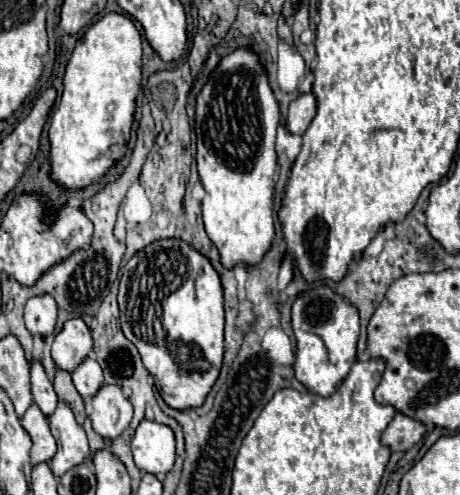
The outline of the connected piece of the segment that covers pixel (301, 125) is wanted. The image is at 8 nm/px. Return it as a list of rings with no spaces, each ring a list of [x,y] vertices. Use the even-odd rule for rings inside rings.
[[[312,92],[300,94],[296,100],[290,102],[286,128],[292,134],[304,134],[304,130],[310,126],[312,118],[316,116],[316,98]]]

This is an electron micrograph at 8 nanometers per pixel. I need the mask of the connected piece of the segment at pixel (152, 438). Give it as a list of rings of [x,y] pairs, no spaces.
[[[142,420],[132,438],[132,454],[138,470],[168,474],[174,466],[174,432],[164,424]]]

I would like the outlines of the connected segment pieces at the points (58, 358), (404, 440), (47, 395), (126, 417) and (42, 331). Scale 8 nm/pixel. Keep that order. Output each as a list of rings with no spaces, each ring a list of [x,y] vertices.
[[[68,320],[52,344],[52,360],[58,370],[74,372],[74,368],[92,352],[92,334],[80,320]]]
[[[396,412],[394,420],[388,424],[382,442],[392,448],[392,452],[406,452],[416,442],[422,440],[426,432],[426,426],[418,420],[410,420],[410,416],[402,416],[402,412]]]
[[[38,362],[32,364],[30,372],[32,372],[32,396],[34,396],[34,404],[42,410],[44,416],[50,418],[54,414],[56,404],[58,404],[58,396],[56,396],[54,388],[52,388],[52,382],[46,378],[44,368]]]
[[[104,384],[92,398],[92,428],[104,442],[114,442],[132,420],[132,404],[118,386]]]
[[[48,294],[28,300],[26,310],[24,310],[28,332],[32,336],[42,336],[42,338],[50,336],[56,326],[56,310],[58,310],[56,302]]]

